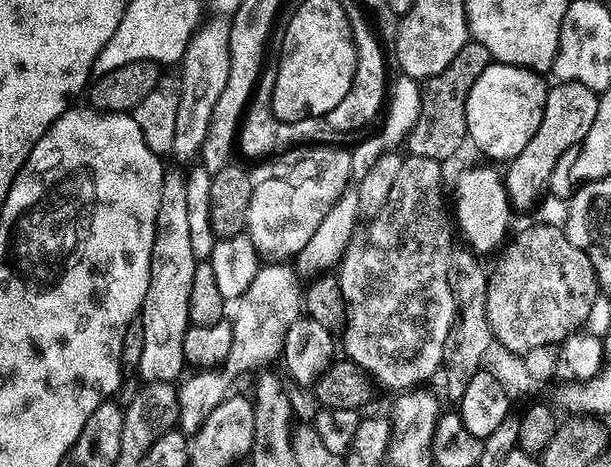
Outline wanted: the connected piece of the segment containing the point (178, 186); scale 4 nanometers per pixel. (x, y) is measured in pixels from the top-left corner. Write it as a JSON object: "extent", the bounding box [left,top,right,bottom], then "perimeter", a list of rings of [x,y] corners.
{"extent":[137,174,196,385],"perimeter":[[[171,174],[164,178],[149,265],[149,289],[145,289],[145,301],[138,318],[144,326],[144,336],[137,375],[147,385],[174,384],[174,379],[185,369],[182,339],[189,326],[189,288],[193,285],[193,269],[196,265],[189,242],[185,191],[186,185],[182,178],[177,179]]]}

